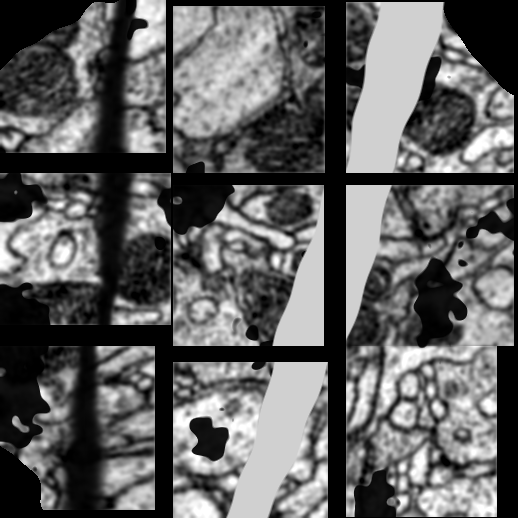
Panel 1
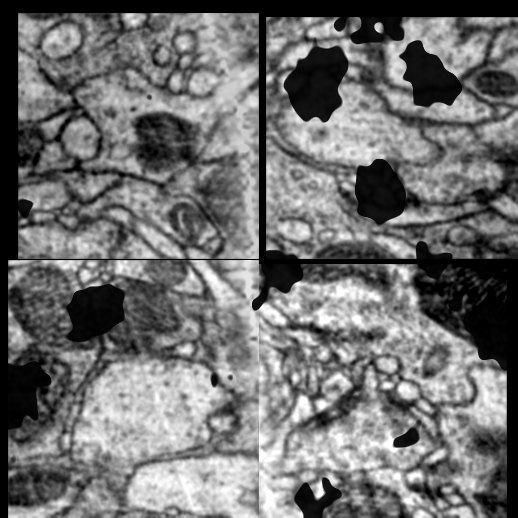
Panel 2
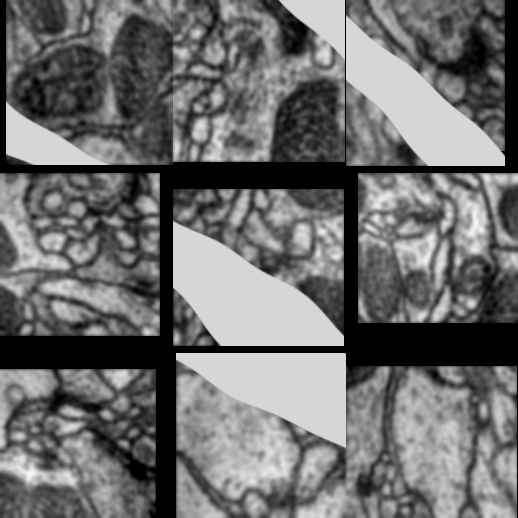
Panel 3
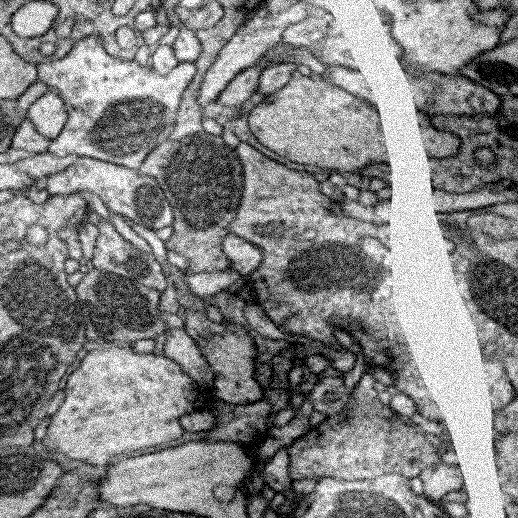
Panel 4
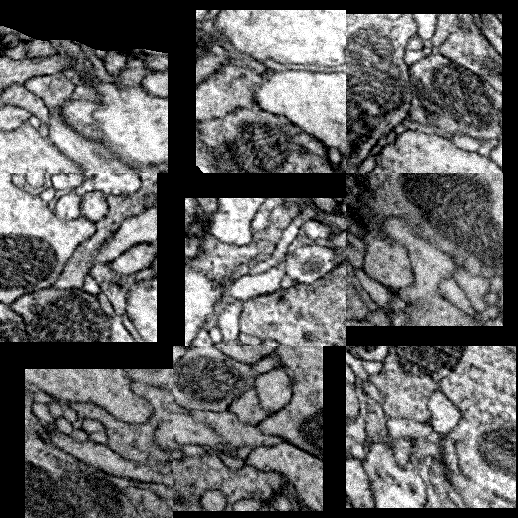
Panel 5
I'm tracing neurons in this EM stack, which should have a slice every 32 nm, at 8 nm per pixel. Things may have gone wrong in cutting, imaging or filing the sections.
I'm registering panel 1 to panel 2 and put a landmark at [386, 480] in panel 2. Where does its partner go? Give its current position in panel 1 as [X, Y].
[35, 122]

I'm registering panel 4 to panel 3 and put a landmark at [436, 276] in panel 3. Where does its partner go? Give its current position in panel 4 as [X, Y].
[133, 239]

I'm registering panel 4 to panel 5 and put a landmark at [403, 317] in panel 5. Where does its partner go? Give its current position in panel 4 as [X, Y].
[511, 437]

